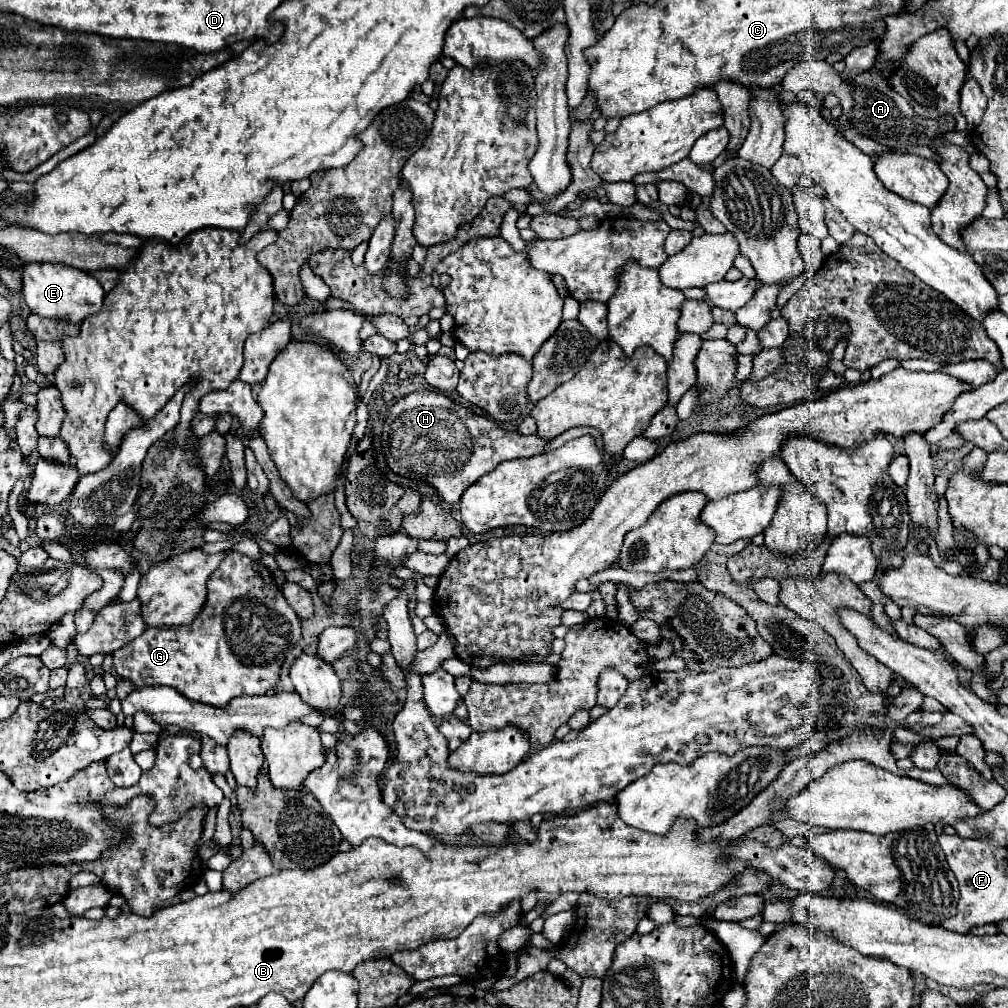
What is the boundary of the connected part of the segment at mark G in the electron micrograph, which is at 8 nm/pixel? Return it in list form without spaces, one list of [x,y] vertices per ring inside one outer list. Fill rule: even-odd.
[[[229,552],[219,568],[209,576],[207,602],[189,626],[161,626],[147,628],[141,638],[125,644],[113,654],[115,672],[121,678],[129,678],[135,688],[143,686],[173,686],[185,698],[203,702],[209,706],[225,706],[231,698],[241,694],[265,694],[279,680],[279,668],[285,654],[301,638],[299,616],[285,602],[281,590],[273,582],[273,574],[245,554]]]

